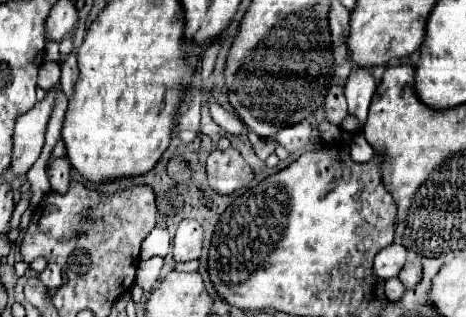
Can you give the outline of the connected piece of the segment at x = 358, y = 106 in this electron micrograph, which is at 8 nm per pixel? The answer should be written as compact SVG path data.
M354 69L348 77L348 83L344 85L344 97L348 103L348 115L358 119L358 129L362 131L368 115L368 107L372 101L372 95L376 91L376 83L370 69Z

